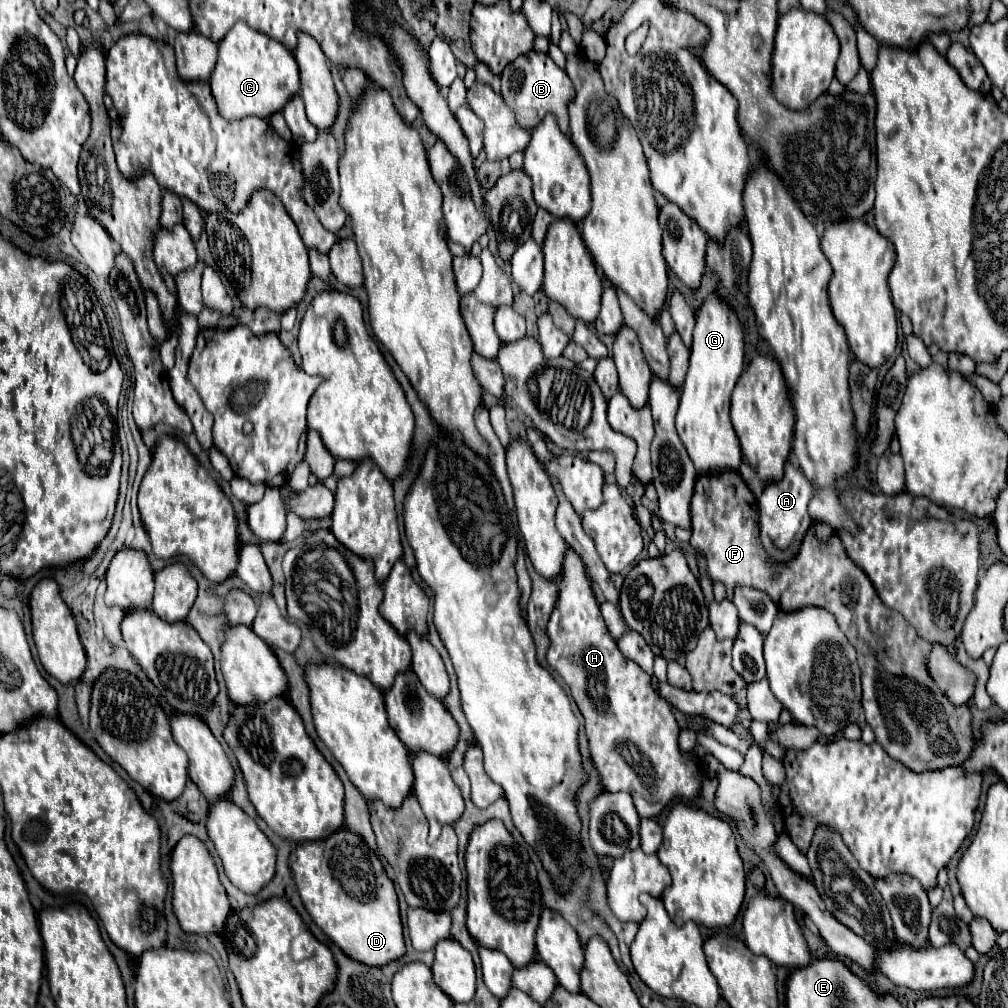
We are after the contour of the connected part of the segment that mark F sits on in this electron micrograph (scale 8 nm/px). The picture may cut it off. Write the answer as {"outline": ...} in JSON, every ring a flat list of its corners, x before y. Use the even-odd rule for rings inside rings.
{"outline":[[724,471,720,477,700,475,690,513,690,543,696,551,704,553,710,579,726,585,728,599,732,599,736,585,748,585,768,593,782,611,816,605,836,617,848,641,858,653,864,653,858,655,864,693,862,707,876,741,892,759,902,761,912,771,928,771,960,765,970,757,974,737,968,705,952,705,948,695,938,689,928,671,930,643,920,639,900,613,882,605,870,579,848,559,842,541,830,525,814,521,804,535,800,553,788,563,774,563,760,543,756,497,738,471],[716,483,724,485,718,497,712,493],[880,657,886,657,886,665,880,665]]}

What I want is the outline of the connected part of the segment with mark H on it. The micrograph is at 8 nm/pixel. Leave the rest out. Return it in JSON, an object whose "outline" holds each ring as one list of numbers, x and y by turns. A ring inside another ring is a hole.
{"outline":[[568,549,564,557,560,591,558,591,558,601,556,601,552,619,548,623,548,637,550,637,548,663,566,681,580,713,584,715,586,735,590,743,590,757,598,771,602,791,608,791,608,793,628,791,634,799,634,805,640,817,656,817,664,809,664,805,674,797,694,799,700,793,702,771,698,765,690,761,690,755,688,759,682,759,684,755,678,749,680,727,672,711,664,707,664,701,652,691,650,675,644,673,640,665,626,659,620,653,618,645,614,643,612,635,608,633,598,609,598,601,592,591,592,583,586,575,584,561,574,549],[590,679,606,679,606,699,604,699,604,691,600,693,590,691]]}

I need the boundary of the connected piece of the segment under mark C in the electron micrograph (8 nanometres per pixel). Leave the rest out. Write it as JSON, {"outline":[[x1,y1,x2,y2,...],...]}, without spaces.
{"outline":[[236,23,218,43,218,63,210,77,210,87,222,117,240,119,254,115,268,119,284,109,290,97,300,93,298,65,294,55,282,43,250,29,246,23]]}

